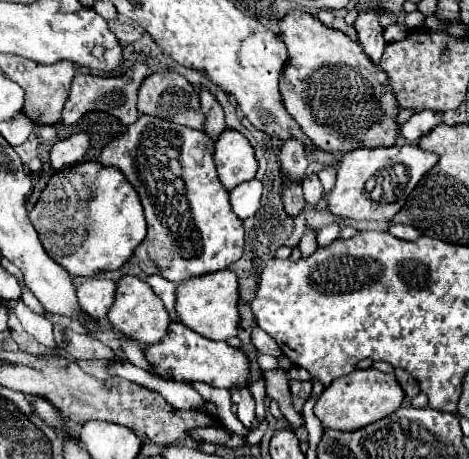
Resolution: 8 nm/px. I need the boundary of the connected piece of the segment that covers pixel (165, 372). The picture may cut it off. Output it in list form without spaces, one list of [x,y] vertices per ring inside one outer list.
[[[172,322],[168,328],[168,334],[162,342],[152,344],[146,348],[146,358],[156,368],[154,374],[158,376],[172,376],[176,382],[206,382],[216,388],[234,388],[244,386],[250,380],[250,362],[244,350],[232,348],[226,342],[212,342],[204,336],[198,336],[194,330],[180,322]]]

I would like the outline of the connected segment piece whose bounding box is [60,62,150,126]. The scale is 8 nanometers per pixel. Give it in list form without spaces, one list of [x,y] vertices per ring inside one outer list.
[[[138,62],[134,64],[134,70],[128,72],[128,78],[124,76],[116,76],[116,78],[100,78],[94,74],[76,74],[72,80],[72,90],[70,96],[64,104],[62,110],[62,118],[60,122],[64,124],[74,124],[78,122],[88,110],[102,110],[108,112],[112,116],[116,116],[124,126],[130,126],[138,120],[138,110],[136,110],[136,96],[138,96],[138,88],[142,84],[142,80],[148,76],[148,68],[146,64]]]

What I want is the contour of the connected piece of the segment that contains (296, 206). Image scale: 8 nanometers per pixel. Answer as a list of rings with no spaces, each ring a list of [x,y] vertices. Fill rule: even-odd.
[[[292,184],[292,188],[282,188],[282,202],[284,202],[284,210],[290,218],[296,218],[302,208],[304,208],[304,198],[302,198],[302,186],[300,184]]]

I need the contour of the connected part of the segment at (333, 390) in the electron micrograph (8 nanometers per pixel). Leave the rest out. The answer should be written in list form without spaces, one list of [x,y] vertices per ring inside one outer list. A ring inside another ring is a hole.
[[[368,368],[368,370],[354,370],[348,376],[338,378],[330,386],[326,386],[314,406],[314,414],[322,422],[322,428],[354,432],[358,428],[364,428],[366,424],[390,416],[402,402],[404,402],[404,390],[400,388],[394,374],[384,374]]]

